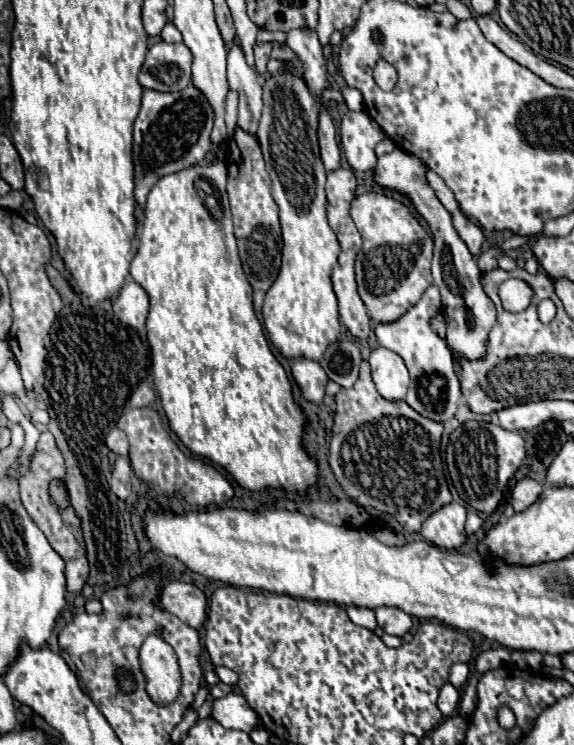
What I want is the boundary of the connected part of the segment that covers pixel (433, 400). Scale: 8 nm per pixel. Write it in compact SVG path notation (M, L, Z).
M430 286L422 294L420 302L414 308L410 308L410 312L406 312L404 316L400 316L390 324L376 324L374 332L376 332L376 340L384 348L396 352L406 362L406 368L410 372L410 390L404 400L422 416L436 422L446 422L454 418L462 392L460 392L458 376L454 372L452 352L448 344L430 328L430 320L438 312L440 312L440 292L436 286Z

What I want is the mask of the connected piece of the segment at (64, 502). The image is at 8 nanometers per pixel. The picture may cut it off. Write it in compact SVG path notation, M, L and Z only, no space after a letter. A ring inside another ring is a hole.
M52 480L48 492L50 492L50 498L54 500L54 504L56 504L60 510L68 508L68 492L66 492L64 482L60 482L60 480Z

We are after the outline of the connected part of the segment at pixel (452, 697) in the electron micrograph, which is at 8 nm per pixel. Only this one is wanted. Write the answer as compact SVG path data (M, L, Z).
M444 684L438 696L438 708L444 716L452 716L458 710L458 702L460 702L460 692L452 686L452 684Z

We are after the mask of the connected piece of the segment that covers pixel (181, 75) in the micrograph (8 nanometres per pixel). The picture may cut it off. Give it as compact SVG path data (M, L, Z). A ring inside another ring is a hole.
M156 42L148 52L140 70L142 88L158 92L180 92L190 84L192 54L184 44Z

